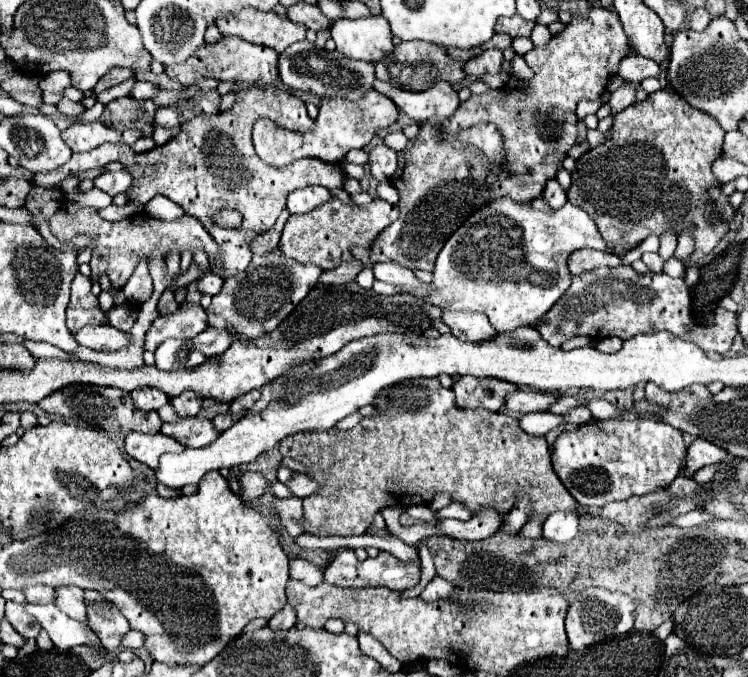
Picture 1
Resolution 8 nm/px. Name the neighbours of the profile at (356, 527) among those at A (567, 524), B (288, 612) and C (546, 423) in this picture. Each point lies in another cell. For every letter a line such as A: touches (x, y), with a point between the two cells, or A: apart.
A: touches (560, 510)
B: apart
C: touches (528, 433)

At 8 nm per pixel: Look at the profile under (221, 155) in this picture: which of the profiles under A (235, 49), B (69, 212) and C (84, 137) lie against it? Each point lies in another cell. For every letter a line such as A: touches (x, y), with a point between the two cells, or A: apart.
A: touches (260, 85)
B: touches (205, 230)
C: touches (104, 143)

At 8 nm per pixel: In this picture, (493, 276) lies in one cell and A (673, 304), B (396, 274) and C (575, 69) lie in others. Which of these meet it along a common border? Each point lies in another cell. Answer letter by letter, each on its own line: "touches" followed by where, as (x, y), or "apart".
A: touches (556, 301)
B: touches (427, 292)
C: touches (476, 211)

